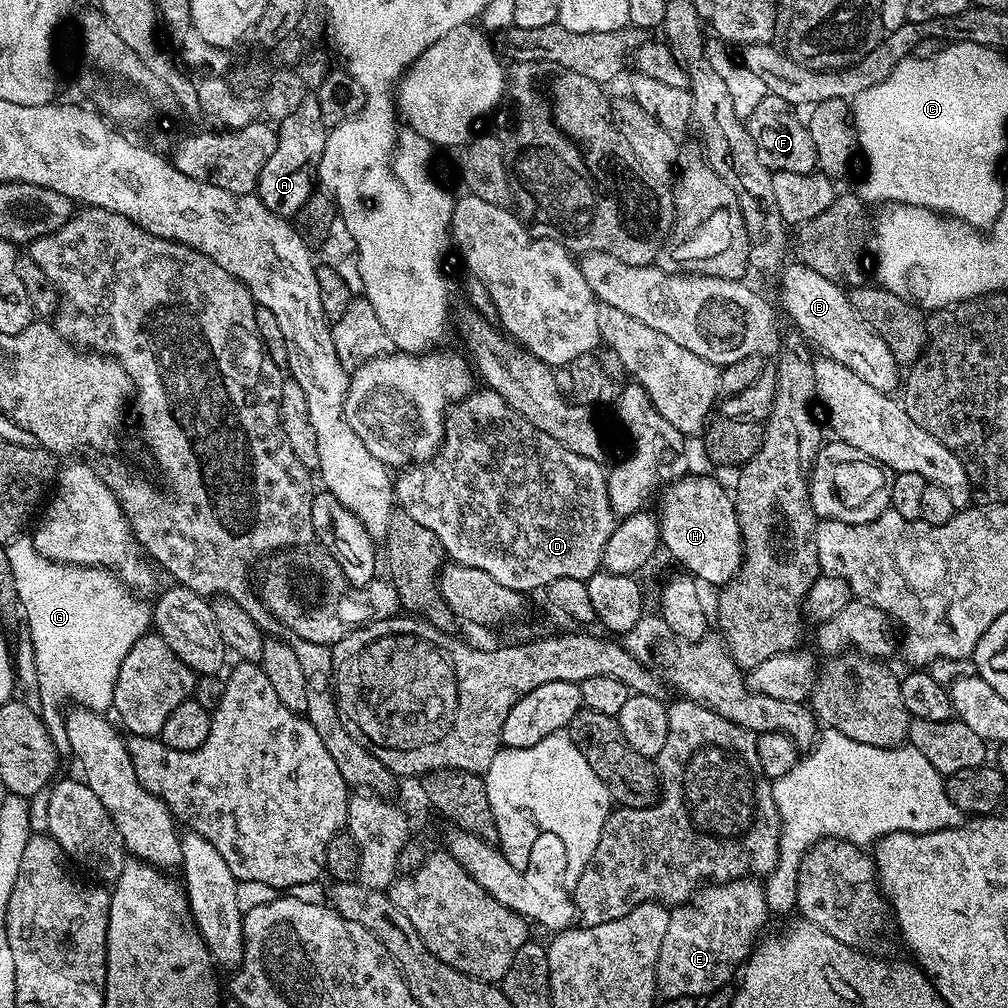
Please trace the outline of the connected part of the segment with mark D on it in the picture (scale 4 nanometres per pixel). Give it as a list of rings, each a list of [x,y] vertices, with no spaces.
[[[474,390],[462,400],[457,400],[449,407],[444,417],[444,439],[440,442],[431,458],[423,462],[417,462],[407,470],[401,471],[394,480],[394,500],[397,505],[419,522],[426,526],[426,530],[434,530],[438,542],[442,542],[444,551],[449,561],[462,566],[474,566],[478,570],[486,570],[494,582],[506,586],[510,590],[521,594],[529,594],[535,588],[547,589],[550,582],[558,578],[578,578],[587,582],[594,573],[601,571],[603,551],[606,550],[610,536],[618,523],[618,517],[612,511],[610,498],[608,497],[608,480],[601,461],[591,460],[568,450],[561,442],[550,438],[537,427],[532,426],[524,417],[520,417],[503,401],[498,393],[489,390]]]

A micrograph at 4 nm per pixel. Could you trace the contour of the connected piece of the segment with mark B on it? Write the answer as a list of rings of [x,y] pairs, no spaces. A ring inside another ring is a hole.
[[[790,264],[779,273],[780,300],[784,303],[789,318],[796,323],[797,330],[806,339],[813,340],[824,351],[821,353],[827,359],[837,360],[842,366],[858,374],[862,382],[870,382],[870,386],[874,386],[879,392],[891,393],[891,388],[901,383],[901,369],[894,354],[890,354],[886,342],[882,342],[880,335],[856,313],[849,293],[841,285],[822,278],[822,274],[810,270],[804,264]]]

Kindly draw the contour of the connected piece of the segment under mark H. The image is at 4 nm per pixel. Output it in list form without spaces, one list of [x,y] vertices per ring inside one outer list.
[[[689,474],[680,480],[667,485],[659,493],[660,512],[658,519],[660,526],[660,544],[663,551],[668,551],[685,573],[691,574],[697,581],[705,580],[708,584],[723,586],[729,584],[736,577],[736,571],[744,561],[744,543],[740,540],[740,527],[738,526],[738,514],[736,513],[736,501],[716,480],[708,476],[695,476]]]

